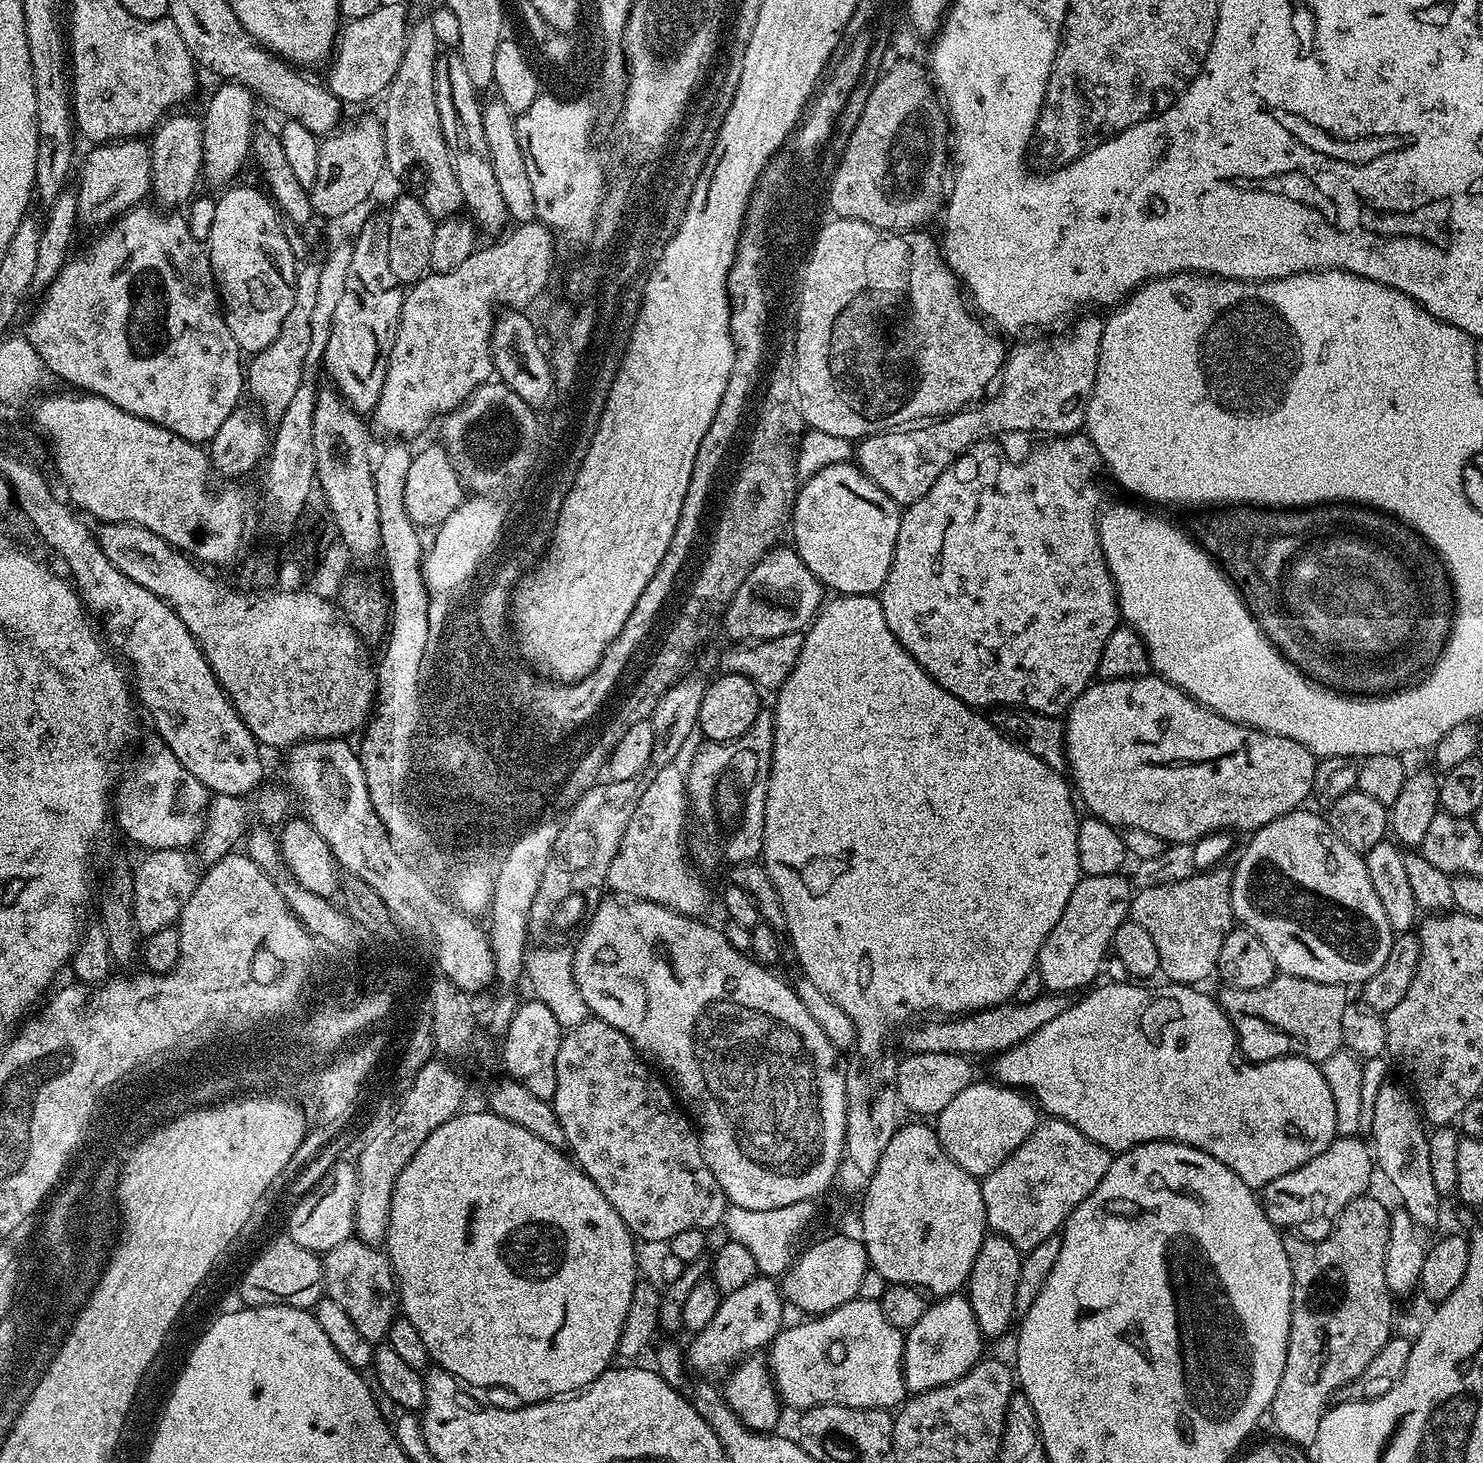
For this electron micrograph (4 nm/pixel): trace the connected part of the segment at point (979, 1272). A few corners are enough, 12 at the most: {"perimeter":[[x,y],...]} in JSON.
{"perimeter":[[985,1235],[966,1295],[986,1338],[1017,1315],[1022,1253]]}

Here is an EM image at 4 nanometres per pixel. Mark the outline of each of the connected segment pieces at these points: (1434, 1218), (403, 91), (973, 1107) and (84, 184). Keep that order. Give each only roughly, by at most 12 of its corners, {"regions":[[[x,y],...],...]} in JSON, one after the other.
{"regions":[[[1411,1091],[1374,1102],[1375,1165],[1421,1228],[1442,1215],[1427,1127]],[[431,19],[382,96],[387,171],[434,220],[464,199],[442,134]],[[966,1086],[934,1120],[948,1157],[989,1176],[1038,1123],[1023,1091]],[[143,139],[91,149],[79,227],[103,230],[152,190]]]}

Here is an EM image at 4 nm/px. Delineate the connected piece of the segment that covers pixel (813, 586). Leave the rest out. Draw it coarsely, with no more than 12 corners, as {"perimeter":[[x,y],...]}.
{"perimeter":[[773,547],[728,603],[732,642],[804,632],[826,589]]}

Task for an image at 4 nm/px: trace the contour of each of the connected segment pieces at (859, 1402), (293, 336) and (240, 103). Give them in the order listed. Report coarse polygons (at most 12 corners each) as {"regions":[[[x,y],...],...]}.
{"regions":[[[875,1300],[785,1327],[785,1405],[904,1404],[905,1333]],[[319,267],[296,273],[278,338],[246,368],[263,419],[280,421],[302,380]],[[224,82],[202,112],[203,175],[249,163],[258,101]]]}

